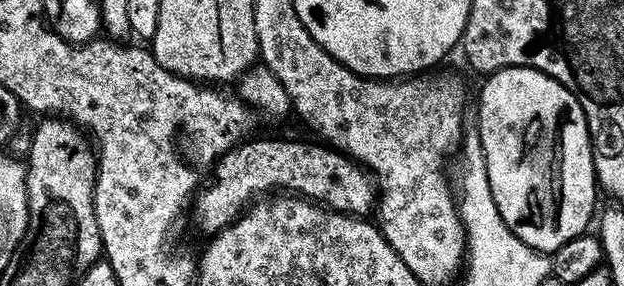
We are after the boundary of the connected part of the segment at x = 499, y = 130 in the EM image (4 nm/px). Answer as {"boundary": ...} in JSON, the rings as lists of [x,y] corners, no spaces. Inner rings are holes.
{"boundary":[[[514,65],[511,69],[498,69],[496,73],[488,74],[484,81],[481,98],[477,101],[475,132],[485,152],[487,179],[495,207],[499,207],[503,223],[507,223],[514,235],[527,243],[527,247],[551,255],[563,247],[563,243],[571,243],[571,239],[586,232],[592,221],[594,224],[598,212],[599,186],[593,169],[593,144],[589,142],[585,112],[579,99],[575,99],[563,83],[537,69]]]}

